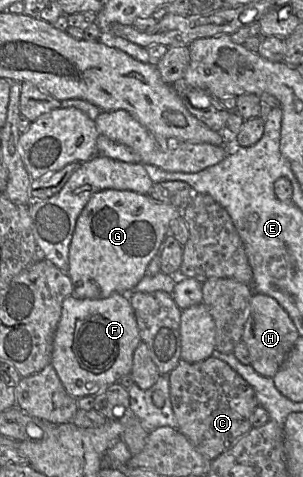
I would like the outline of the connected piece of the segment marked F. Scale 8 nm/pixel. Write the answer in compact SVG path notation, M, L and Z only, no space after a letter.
M113 293L103 299L66 297L53 339L50 365L66 392L75 399L96 396L130 374L133 353L141 342L128 294Z

